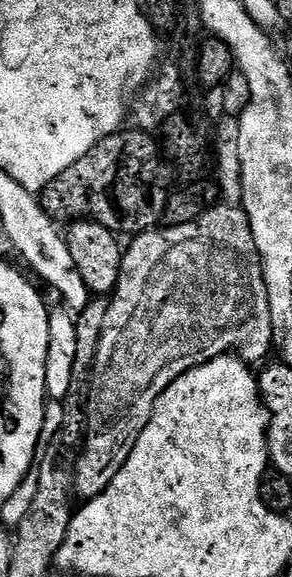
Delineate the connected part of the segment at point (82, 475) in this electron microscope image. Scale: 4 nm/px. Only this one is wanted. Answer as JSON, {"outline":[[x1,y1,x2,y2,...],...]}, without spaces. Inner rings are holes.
{"outline":[[216,205,210,207,199,216,198,219,183,225,174,227,162,226,160,229,144,231,142,235,136,236,133,243,124,248,121,257,121,276,117,282,117,290,109,299,107,309,107,321,103,321,103,337,99,337,99,353,95,357,95,369,93,370,93,385,89,389,89,410,85,424,85,442,82,443,77,457,77,470,75,472,75,495,78,500,88,501,101,495,115,481,115,473,127,465,131,457,131,449,135,449,135,441,139,441,139,433,151,421,151,413,159,401,159,397,167,390,183,373,203,365,220,355,228,355,236,352,240,358,250,365,256,365,261,358,275,347,273,337,273,322,271,321,271,305,267,297,267,281,265,280,265,266,261,260,259,249,255,245,255,237,251,233,249,219,245,216,245,208,240,205,234,207,223,207]]}

